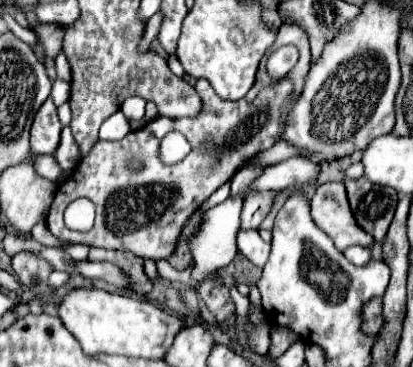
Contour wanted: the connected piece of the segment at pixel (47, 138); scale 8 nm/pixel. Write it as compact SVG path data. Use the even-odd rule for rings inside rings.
M49 98L37 112L31 128L31 148L37 154L53 154L59 144L61 122L57 118L57 108Z

